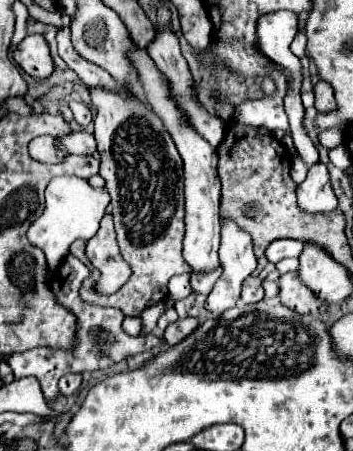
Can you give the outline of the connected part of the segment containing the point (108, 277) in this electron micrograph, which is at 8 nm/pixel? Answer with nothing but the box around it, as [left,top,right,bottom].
[87,215,131,291]

